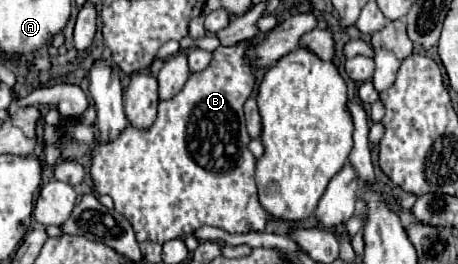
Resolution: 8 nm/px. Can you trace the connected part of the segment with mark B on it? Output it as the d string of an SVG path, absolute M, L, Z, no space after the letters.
M249 43L217 47L205 71L193 73L175 97L159 103L157 119L147 131L127 125L119 139L109 141L107 145L93 143L91 177L95 191L109 195L115 201L115 209L131 221L139 241L147 239L153 243L165 243L169 239L191 235L191 231L199 229L201 225L219 227L227 233L265 231L267 213L257 199L253 179L255 157L247 149L251 137L247 135L243 117L243 103L249 99L255 87L253 69L245 59L247 47Z

